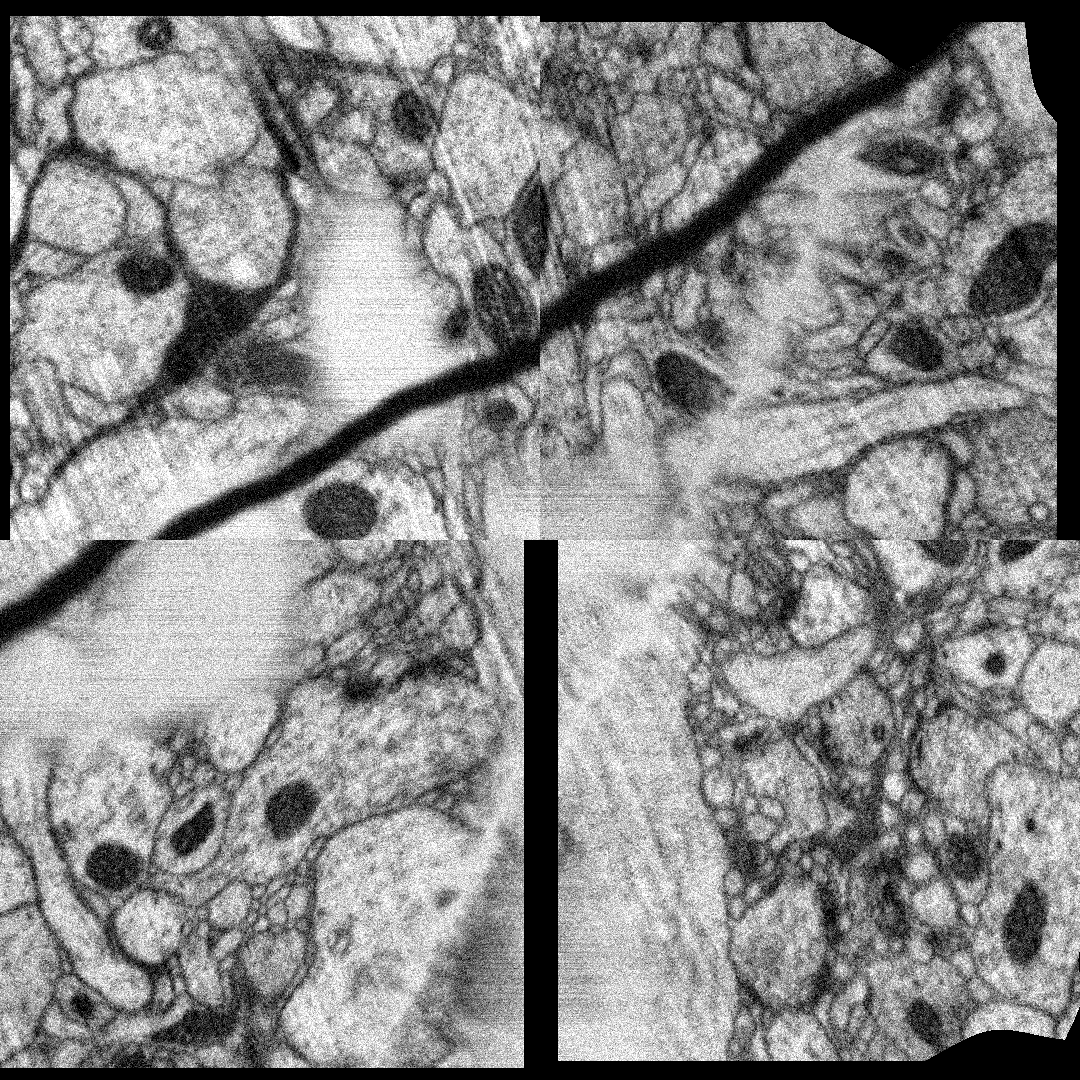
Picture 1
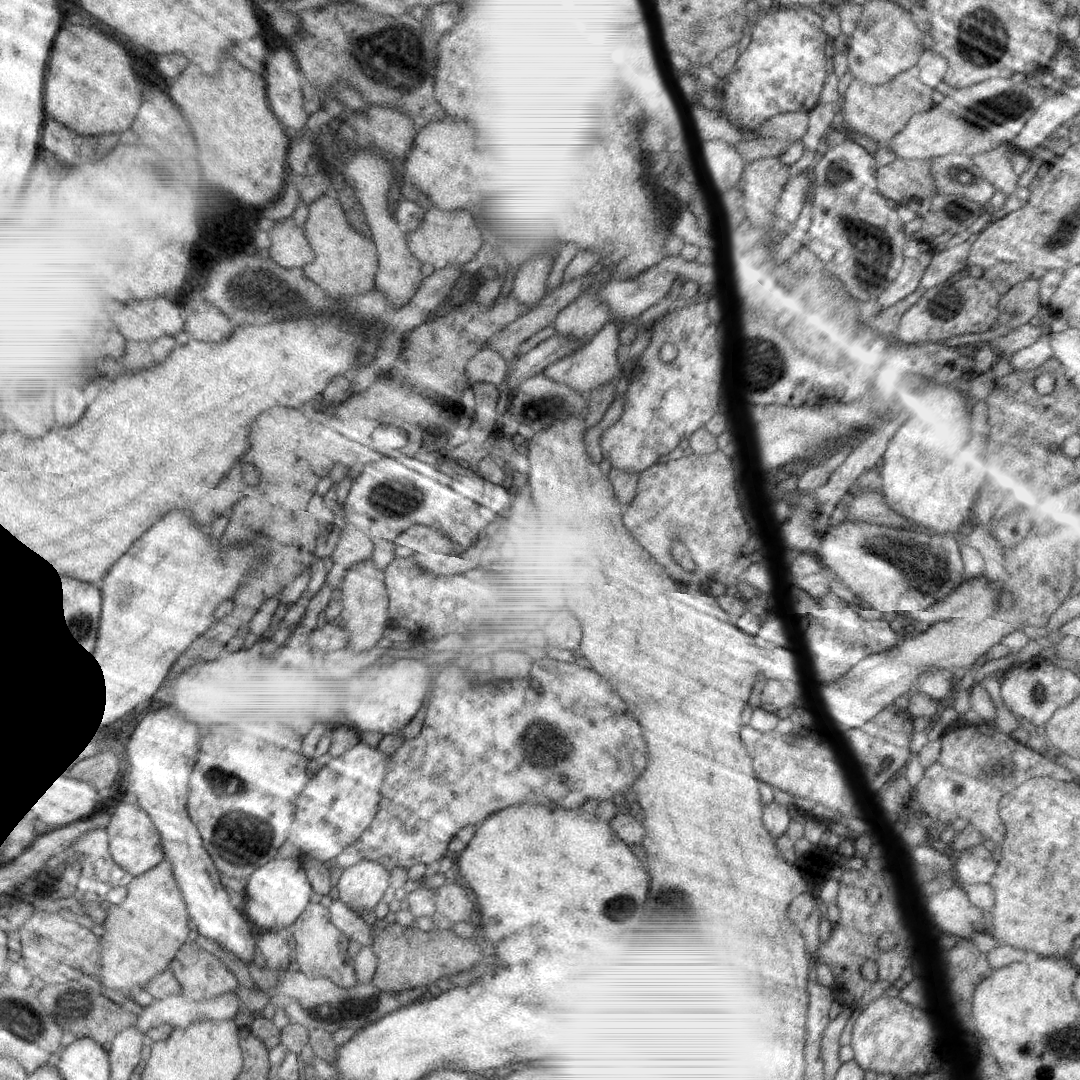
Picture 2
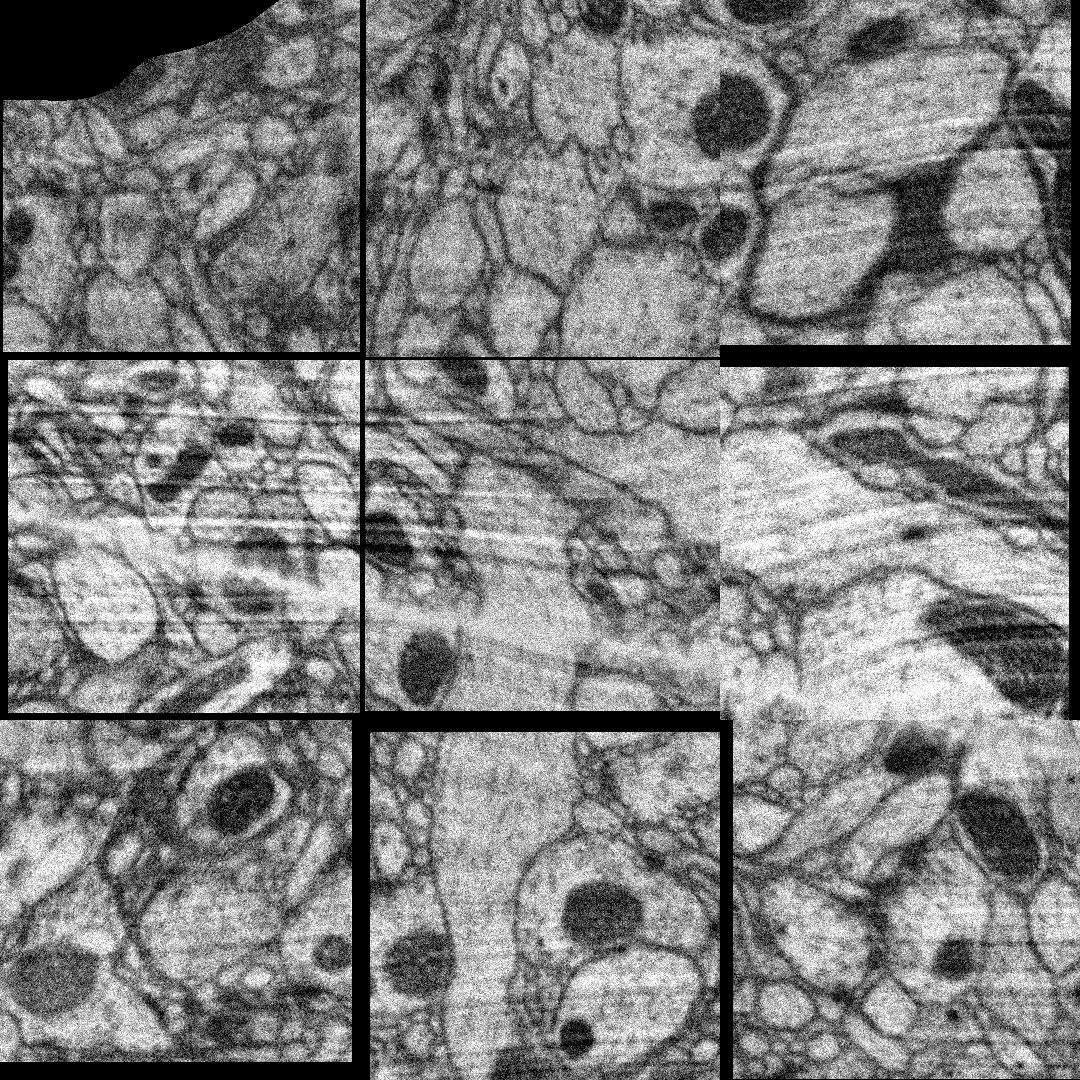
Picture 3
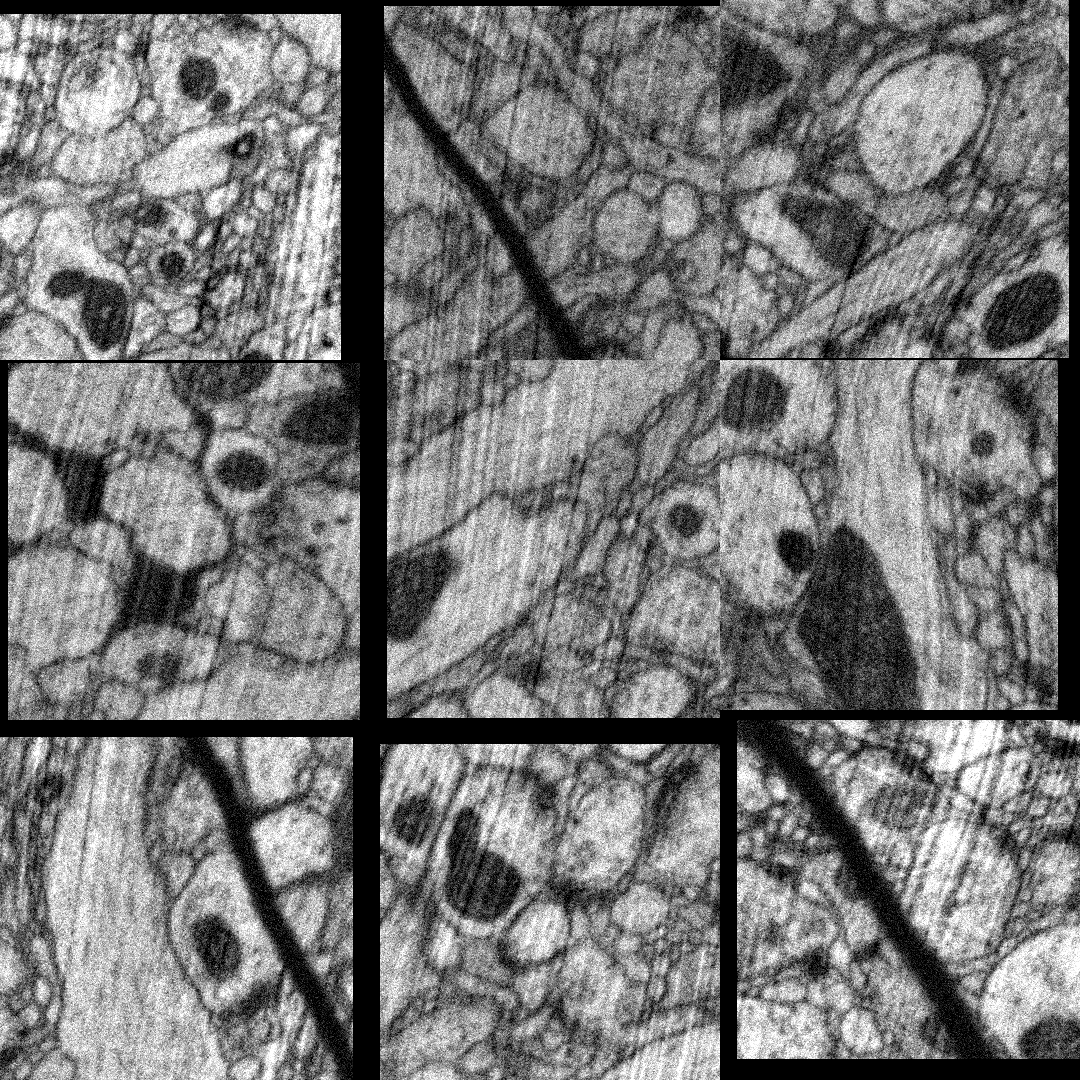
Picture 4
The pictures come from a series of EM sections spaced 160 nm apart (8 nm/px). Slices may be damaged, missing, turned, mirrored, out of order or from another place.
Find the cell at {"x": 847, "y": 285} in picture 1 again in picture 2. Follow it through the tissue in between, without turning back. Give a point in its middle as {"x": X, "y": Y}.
{"x": 918, "y": 254}

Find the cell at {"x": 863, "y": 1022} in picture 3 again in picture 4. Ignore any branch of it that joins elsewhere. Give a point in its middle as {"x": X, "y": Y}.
{"x": 533, "y": 983}

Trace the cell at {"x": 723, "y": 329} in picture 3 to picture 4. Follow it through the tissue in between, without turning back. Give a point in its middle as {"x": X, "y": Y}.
{"x": 234, "y": 603}

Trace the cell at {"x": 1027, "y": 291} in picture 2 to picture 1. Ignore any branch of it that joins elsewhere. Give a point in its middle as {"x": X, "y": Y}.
{"x": 981, "y": 351}

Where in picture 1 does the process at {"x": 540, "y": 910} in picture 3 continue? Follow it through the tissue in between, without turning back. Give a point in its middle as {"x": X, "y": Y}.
{"x": 338, "y": 759}

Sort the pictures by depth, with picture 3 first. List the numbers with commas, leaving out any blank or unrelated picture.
3, 4, 2, 1

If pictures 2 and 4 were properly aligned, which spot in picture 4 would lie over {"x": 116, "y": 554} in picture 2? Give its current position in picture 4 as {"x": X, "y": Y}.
{"x": 401, "y": 551}

